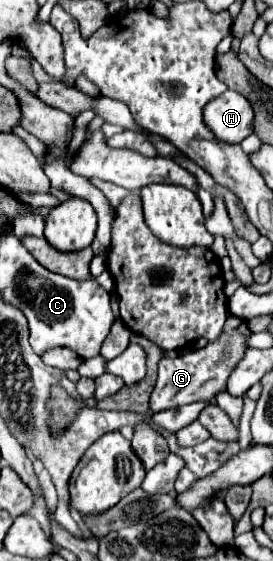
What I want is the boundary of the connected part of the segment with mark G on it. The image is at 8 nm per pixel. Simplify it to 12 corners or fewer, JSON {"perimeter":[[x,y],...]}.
{"perimeter":[[229,314],[204,348],[162,358],[151,412],[214,400],[244,358],[248,322]]}

